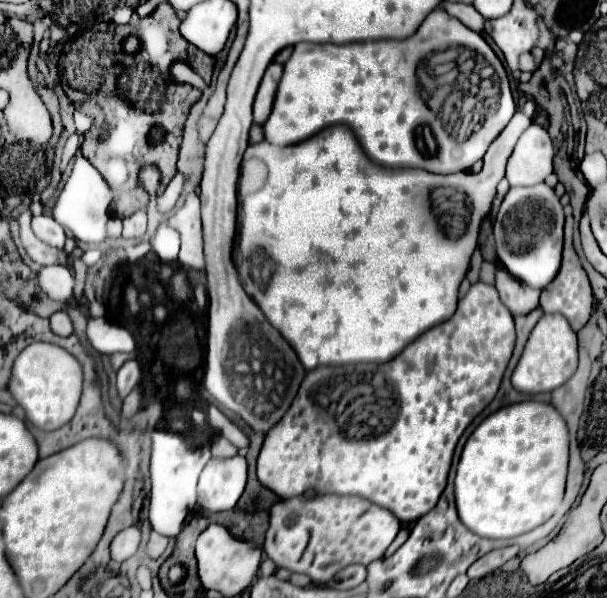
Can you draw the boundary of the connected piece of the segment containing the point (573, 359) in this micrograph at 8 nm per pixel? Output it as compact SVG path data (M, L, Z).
M543 314L543 318L533 328L525 352L521 354L521 360L517 362L517 368L513 370L511 384L515 390L525 394L539 394L539 392L551 392L565 384L573 372L577 370L577 336L571 330L569 322L561 314Z

